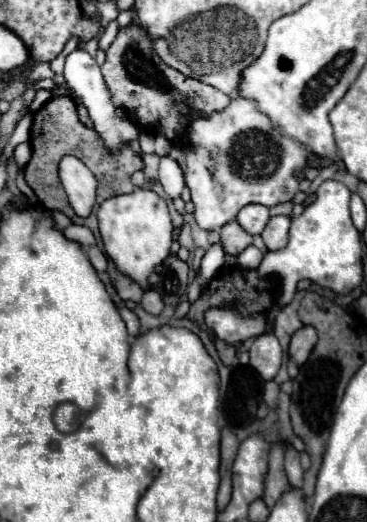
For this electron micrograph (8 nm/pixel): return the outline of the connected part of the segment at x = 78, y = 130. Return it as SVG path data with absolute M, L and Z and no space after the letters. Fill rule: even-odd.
M53 97L49 99L37 113L35 113L35 119L33 119L33 127L31 127L31 145L33 145L33 155L29 159L29 163L25 165L25 181L27 185L33 189L33 193L39 197L41 205L49 211L63 211L65 215L69 215L75 223L81 223L81 221L97 221L97 207L105 201L105 199L111 199L115 197L117 193L129 193L133 191L135 187L131 185L131 175L139 169L143 169L143 159L141 155L137 155L131 145L121 145L117 151L109 151L103 143L101 143L101 137L95 129L89 129L85 127L79 117L77 117L77 107L75 107L75 101L71 97ZM63 155L75 155L79 157L91 171L93 175L97 177L99 181L99 187L97 187L97 205L93 209L93 213L87 217L87 219L79 219L75 217L73 209L69 207L69 201L67 201L67 195L63 191L63 185L59 181L59 175L57 175L57 165L59 165L59 159Z

